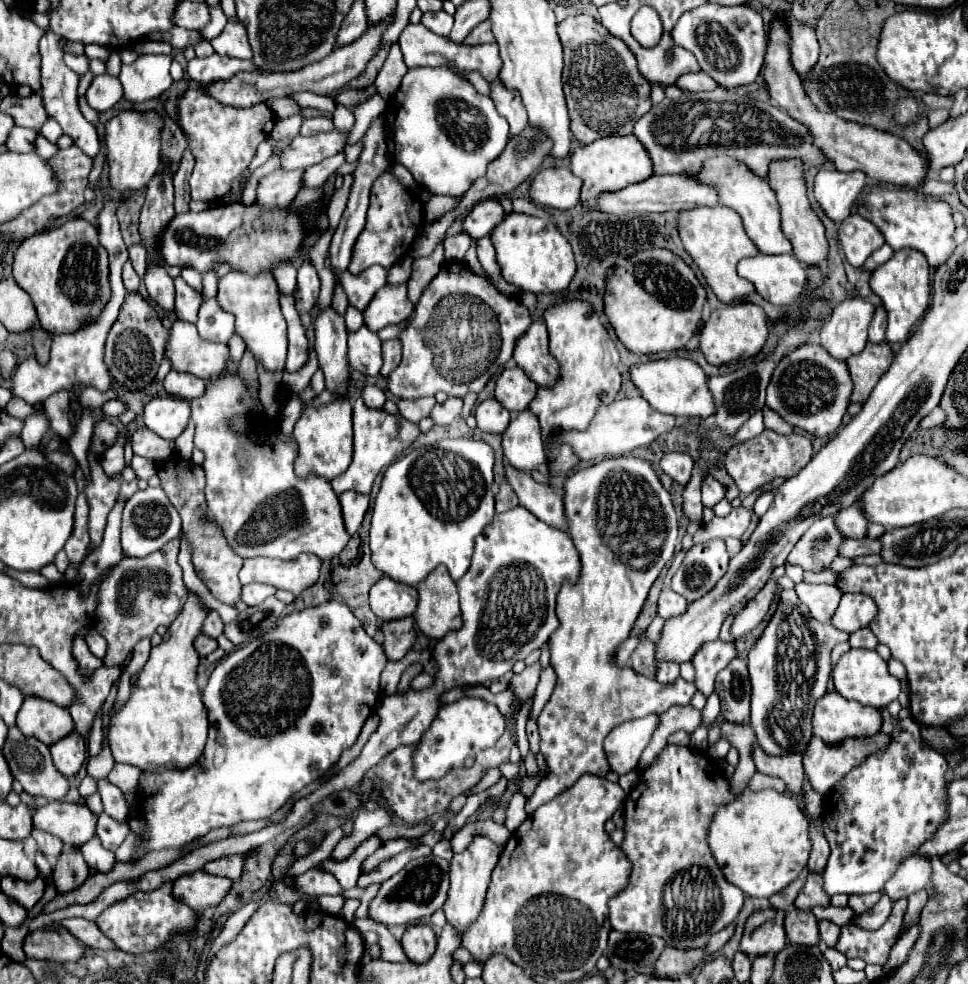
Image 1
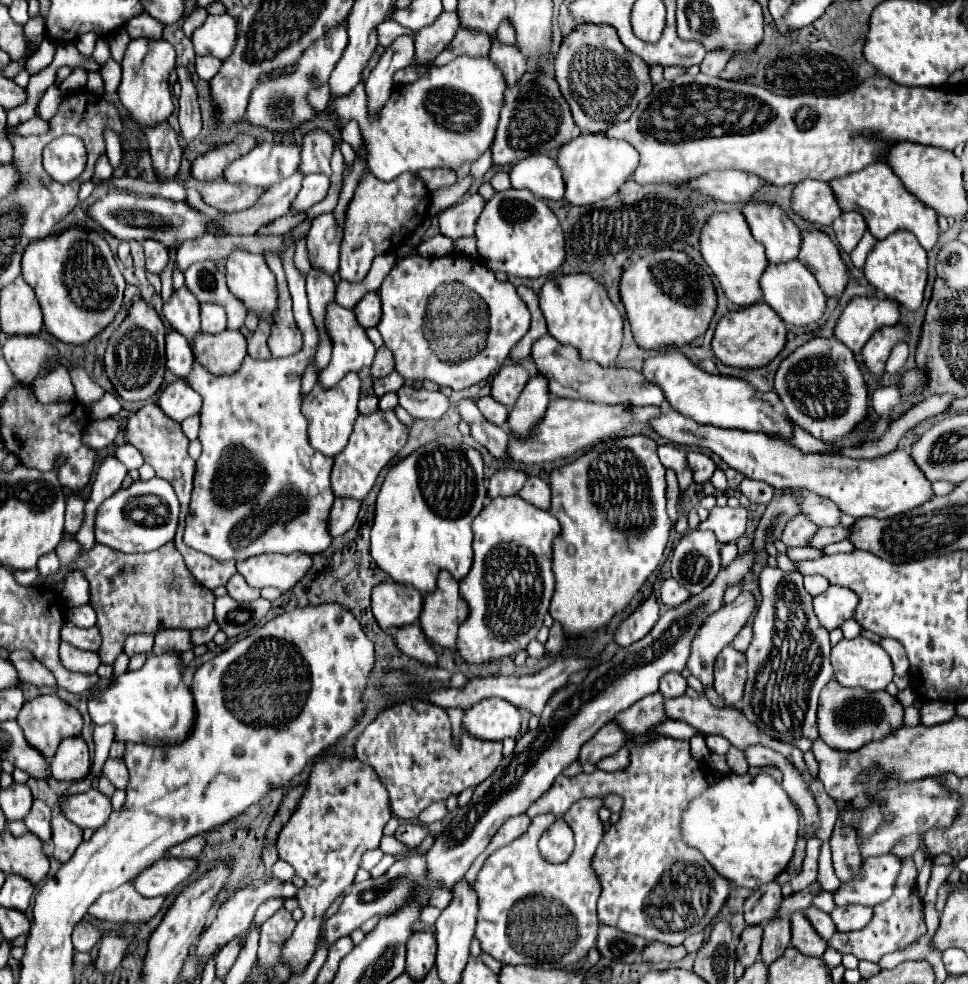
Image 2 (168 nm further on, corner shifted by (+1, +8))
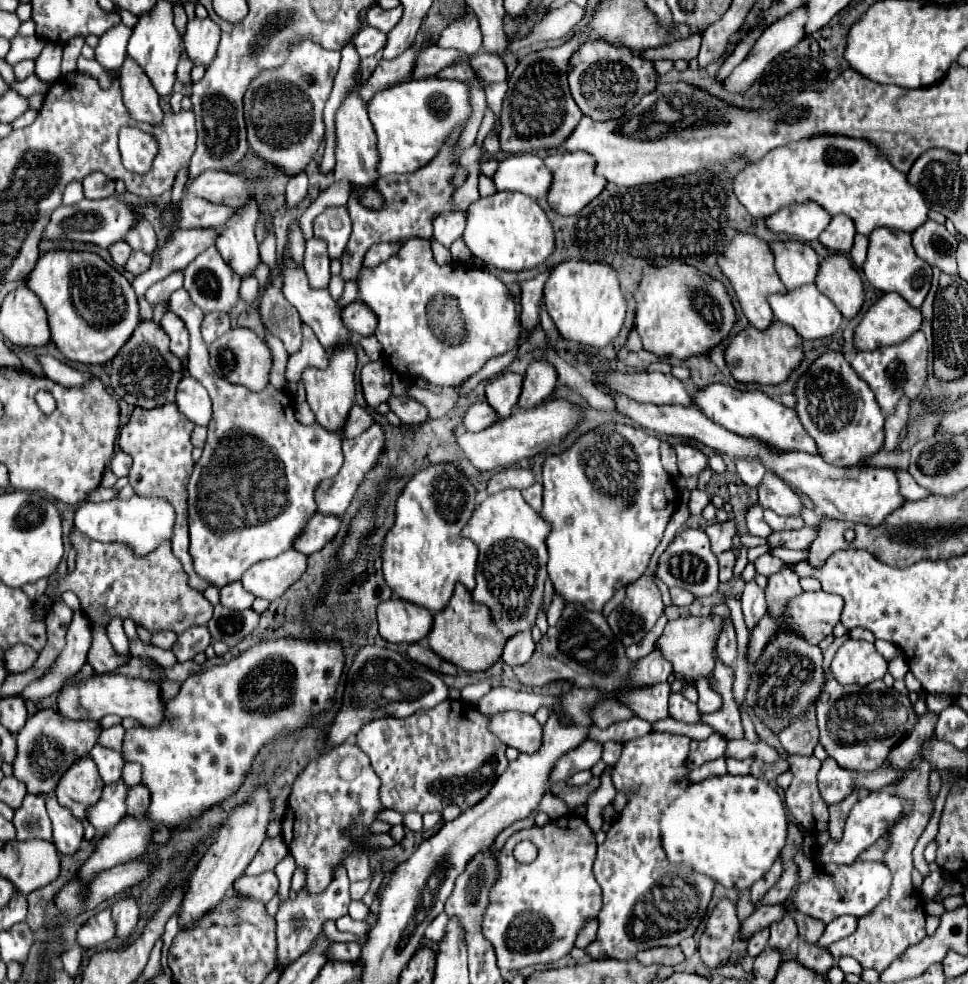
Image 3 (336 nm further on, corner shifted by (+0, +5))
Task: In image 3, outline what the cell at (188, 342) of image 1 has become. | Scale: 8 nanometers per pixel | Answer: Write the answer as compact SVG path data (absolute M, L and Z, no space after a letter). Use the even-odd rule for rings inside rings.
M230 329L226 335L222 335L220 339L216 339L212 345L210 345L210 365L212 369L228 379L230 383L236 383L236 385L244 385L252 391L260 391L266 387L268 383L268 373L270 373L270 363L272 363L272 357L270 357L270 351L264 343L264 339L260 339L254 331L250 329Z

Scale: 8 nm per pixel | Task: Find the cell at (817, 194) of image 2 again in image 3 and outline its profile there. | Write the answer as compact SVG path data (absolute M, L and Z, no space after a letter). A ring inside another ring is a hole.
M794 203L794 207L782 207L766 219L772 231L782 231L786 235L812 241L828 227L832 215L826 215L816 203Z

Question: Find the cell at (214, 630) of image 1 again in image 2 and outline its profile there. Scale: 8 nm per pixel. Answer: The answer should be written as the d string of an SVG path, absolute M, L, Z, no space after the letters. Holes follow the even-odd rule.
M213 622L213 624L209 624L207 628L201 628L201 630L193 630L191 632L191 642L193 642L193 646L199 646L199 644L207 644L207 642L211 642L213 640L213 636L217 634L217 622Z

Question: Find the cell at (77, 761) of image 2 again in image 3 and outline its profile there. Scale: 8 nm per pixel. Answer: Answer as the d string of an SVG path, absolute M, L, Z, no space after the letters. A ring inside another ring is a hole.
M86 755L86 759L78 759L78 763L74 763L66 775L62 775L54 793L60 805L68 807L78 819L84 819L86 809L100 799L102 787L104 783L98 775L98 769L94 767L90 755Z

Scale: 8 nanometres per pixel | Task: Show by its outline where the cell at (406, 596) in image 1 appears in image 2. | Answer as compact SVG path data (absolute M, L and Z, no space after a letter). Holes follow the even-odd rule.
M387 580L373 588L373 616L383 630L415 624L421 616L423 596L415 588Z

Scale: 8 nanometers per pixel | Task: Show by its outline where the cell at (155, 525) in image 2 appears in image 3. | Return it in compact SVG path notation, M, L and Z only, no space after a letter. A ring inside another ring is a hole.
M132 495L130 499L112 499L104 503L86 501L74 517L76 529L80 529L84 535L88 535L94 541L102 543L122 543L134 551L134 555L142 557L148 555L148 551L154 551L160 547L162 541L172 539L176 513L168 499L162 497L142 497Z

